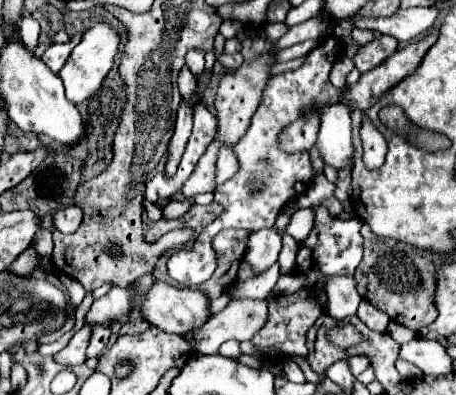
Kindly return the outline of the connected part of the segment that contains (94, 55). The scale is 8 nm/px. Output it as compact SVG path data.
M98 22L90 30L86 30L86 34L80 40L80 44L72 50L68 62L58 72L58 76L62 78L64 88L66 88L66 98L79 109L82 109L82 117L85 120L88 119L87 105L90 96L100 90L102 82L106 80L108 72L112 70L114 58L118 54L118 46L120 46L118 30L112 24L108 24L108 22Z

